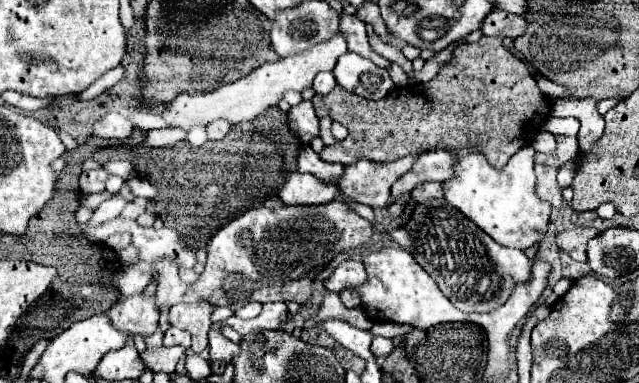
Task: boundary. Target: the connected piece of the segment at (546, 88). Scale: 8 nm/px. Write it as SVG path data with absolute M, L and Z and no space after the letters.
M536 78L536 82L538 82L542 94L546 94L546 96L550 96L550 98L562 98L562 96L564 96L564 88L562 88L560 84L550 82L548 78Z

